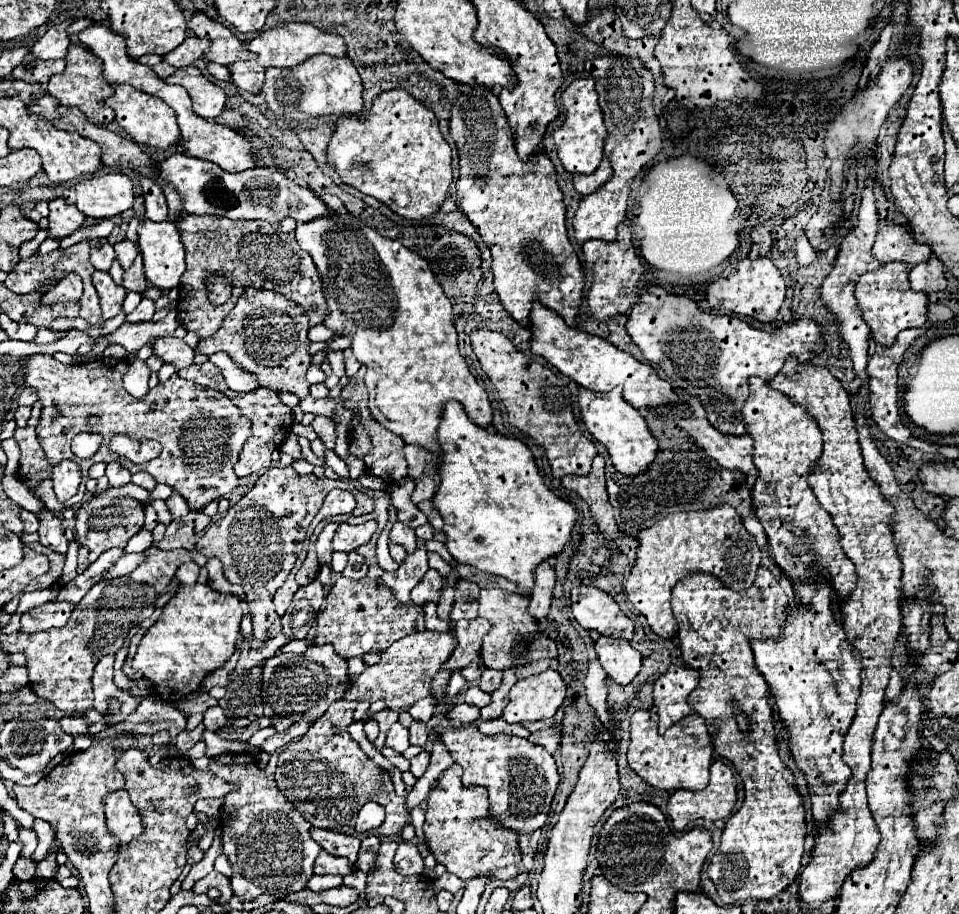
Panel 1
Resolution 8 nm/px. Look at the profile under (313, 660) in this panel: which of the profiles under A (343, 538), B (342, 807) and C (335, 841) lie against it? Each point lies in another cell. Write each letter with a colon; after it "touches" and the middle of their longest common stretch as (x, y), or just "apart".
A: apart
B: touches (328, 707)
C: apart

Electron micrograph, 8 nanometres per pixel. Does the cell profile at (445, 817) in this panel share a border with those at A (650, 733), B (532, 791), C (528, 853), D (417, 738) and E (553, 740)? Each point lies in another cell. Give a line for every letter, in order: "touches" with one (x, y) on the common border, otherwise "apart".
A: apart
B: touches (488, 799)
C: touches (520, 850)
D: apart
E: apart

